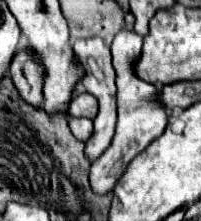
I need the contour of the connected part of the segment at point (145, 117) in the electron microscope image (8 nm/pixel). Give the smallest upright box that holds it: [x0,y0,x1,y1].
[91,30,169,194]

